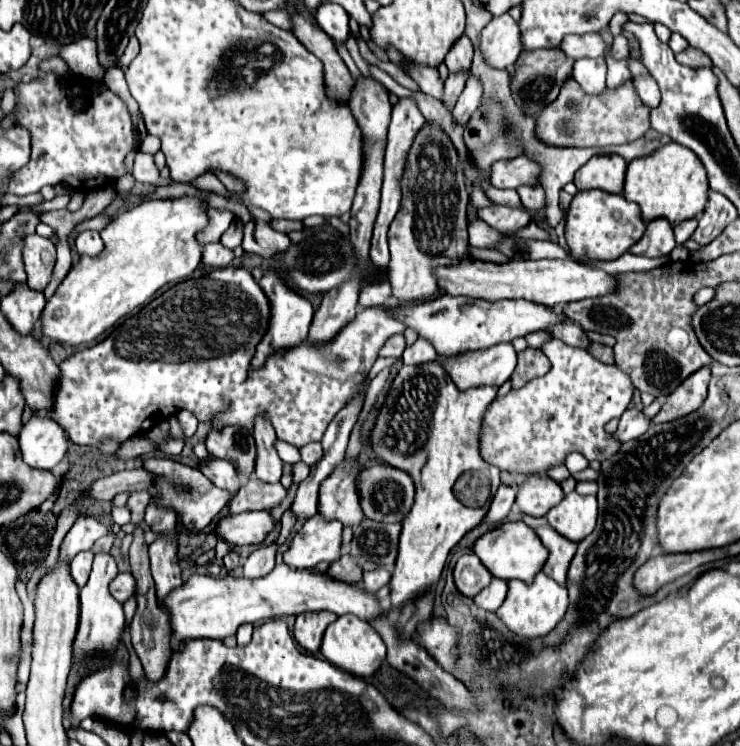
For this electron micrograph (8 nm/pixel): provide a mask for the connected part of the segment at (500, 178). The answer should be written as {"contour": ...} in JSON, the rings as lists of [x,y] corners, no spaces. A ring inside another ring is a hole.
{"contour":[[[520,155],[514,159],[502,159],[492,163],[490,167],[490,181],[498,189],[516,189],[520,185],[538,183],[538,171],[534,161]]]}

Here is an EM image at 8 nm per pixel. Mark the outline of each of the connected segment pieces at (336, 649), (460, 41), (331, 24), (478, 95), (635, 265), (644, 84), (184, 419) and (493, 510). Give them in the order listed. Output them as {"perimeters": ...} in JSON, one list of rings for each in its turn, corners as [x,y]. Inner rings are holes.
{"perimeters":[[[[342,615],[326,629],[320,653],[324,655],[326,661],[330,661],[342,671],[348,671],[356,677],[370,677],[384,663],[386,645],[368,621],[362,621],[356,615]]],[[[460,35],[454,43],[452,43],[452,47],[450,47],[450,51],[448,51],[448,55],[446,55],[446,65],[448,65],[448,69],[450,71],[462,71],[462,69],[470,69],[470,63],[472,63],[472,53],[474,53],[474,47],[472,47],[472,41],[466,37],[466,35]]],[[[324,1],[316,13],[314,13],[318,25],[324,29],[326,35],[334,37],[336,41],[346,41],[350,35],[350,27],[348,27],[348,13],[344,11],[344,7],[340,7],[338,3],[328,3]]],[[[476,75],[468,77],[468,83],[466,83],[466,89],[462,91],[456,107],[454,107],[454,117],[458,123],[468,123],[468,119],[472,117],[472,113],[480,107],[480,101],[482,101],[482,83]]],[[[626,253],[624,257],[618,257],[616,261],[600,261],[600,263],[588,263],[588,265],[600,267],[610,275],[620,275],[620,273],[630,273],[630,271],[650,271],[650,269],[656,269],[656,267],[668,263],[668,261],[670,261],[670,257],[648,259],[648,257],[636,257],[632,253]]],[[[648,75],[648,77],[636,77],[634,79],[634,87],[640,95],[640,99],[650,105],[650,107],[658,107],[660,103],[660,89],[656,87],[656,81]]],[[[180,411],[178,415],[178,421],[182,425],[182,431],[184,431],[184,437],[190,439],[194,433],[196,433],[196,427],[198,427],[198,421],[194,419],[194,415],[190,411]]],[[[500,485],[492,503],[490,503],[490,509],[484,517],[484,523],[502,523],[506,519],[506,515],[510,513],[514,497],[516,497],[516,491],[512,487]]]]}

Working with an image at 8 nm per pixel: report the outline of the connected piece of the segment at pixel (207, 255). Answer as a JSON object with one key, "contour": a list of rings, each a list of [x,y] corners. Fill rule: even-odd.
{"contour":[[[208,243],[204,247],[202,261],[204,265],[210,265],[210,267],[228,267],[234,261],[234,253],[226,249],[222,243]]]}

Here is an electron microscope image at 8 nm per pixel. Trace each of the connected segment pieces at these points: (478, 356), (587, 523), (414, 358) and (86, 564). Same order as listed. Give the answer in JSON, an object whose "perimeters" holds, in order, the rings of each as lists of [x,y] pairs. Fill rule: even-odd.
{"perimeters":[[[[500,343],[484,351],[468,351],[454,357],[440,357],[440,363],[460,389],[480,385],[502,385],[516,367],[512,343]]],[[[572,491],[560,505],[548,511],[546,519],[554,531],[578,543],[594,531],[598,516],[597,497],[578,495],[576,491]]],[[[418,337],[410,347],[404,349],[402,353],[402,361],[408,363],[408,365],[416,365],[416,363],[426,363],[426,361],[432,361],[436,359],[438,353],[436,349],[432,347],[432,343],[424,337]]],[[[82,551],[72,559],[70,573],[72,573],[78,587],[86,585],[88,575],[90,575],[90,567],[92,567],[92,551]]]]}

